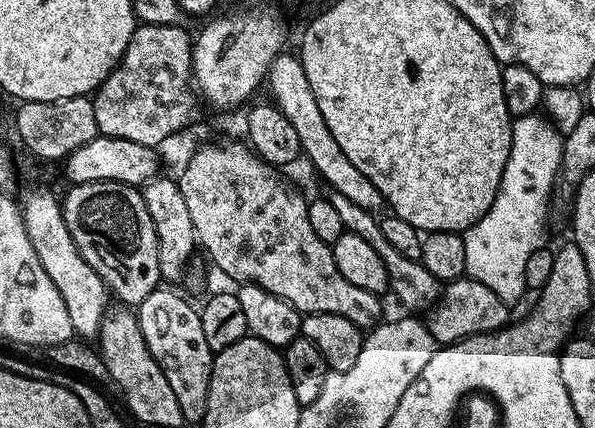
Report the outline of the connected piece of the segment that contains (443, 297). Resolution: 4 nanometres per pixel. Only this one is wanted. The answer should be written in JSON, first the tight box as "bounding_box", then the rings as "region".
{"bounding_box":[426,278,512,346],"region":[[[460,278],[450,281],[426,313],[427,333],[439,346],[455,344],[458,340],[467,340],[470,336],[490,336],[506,328],[512,319],[507,306],[507,300],[497,298],[497,294],[493,294],[493,290],[489,290],[489,286],[485,286],[480,280]]]}

